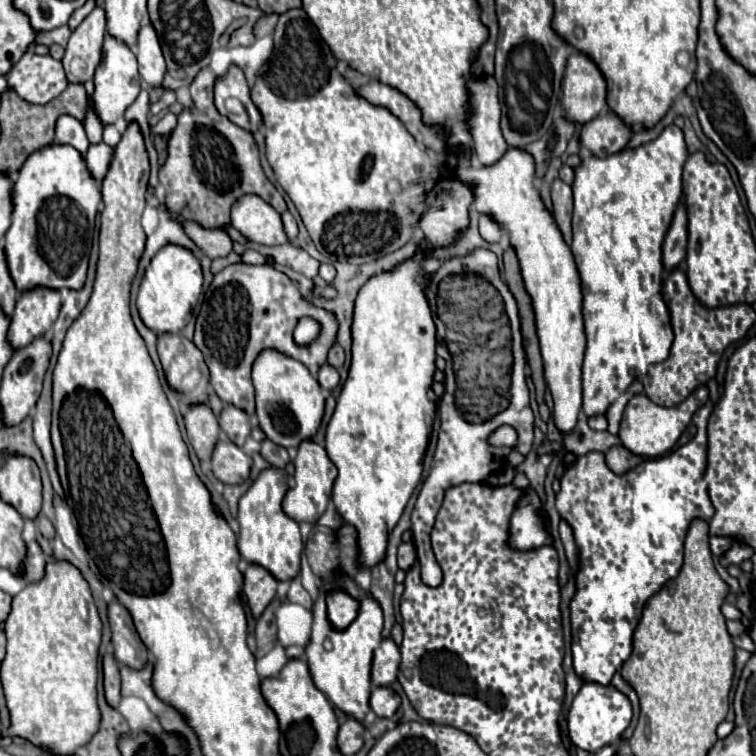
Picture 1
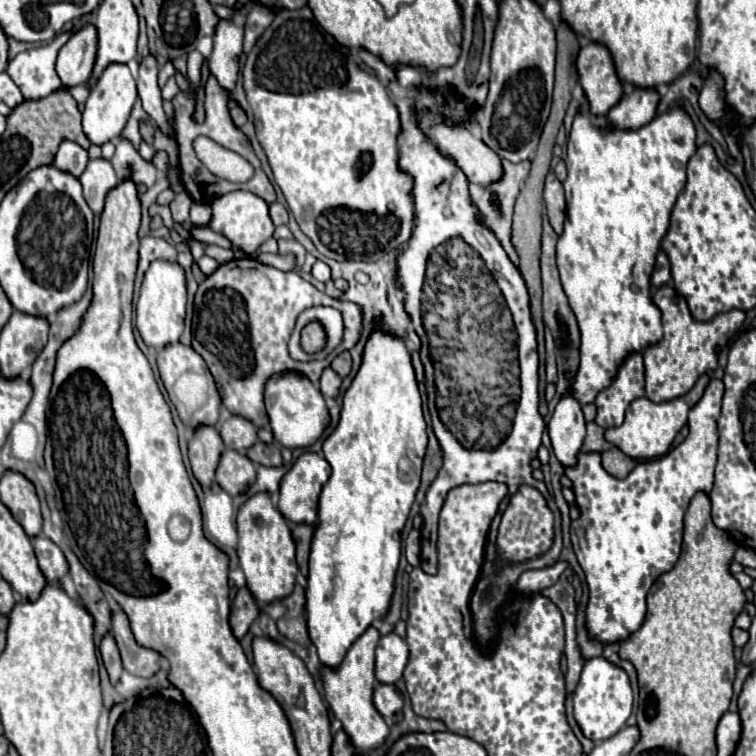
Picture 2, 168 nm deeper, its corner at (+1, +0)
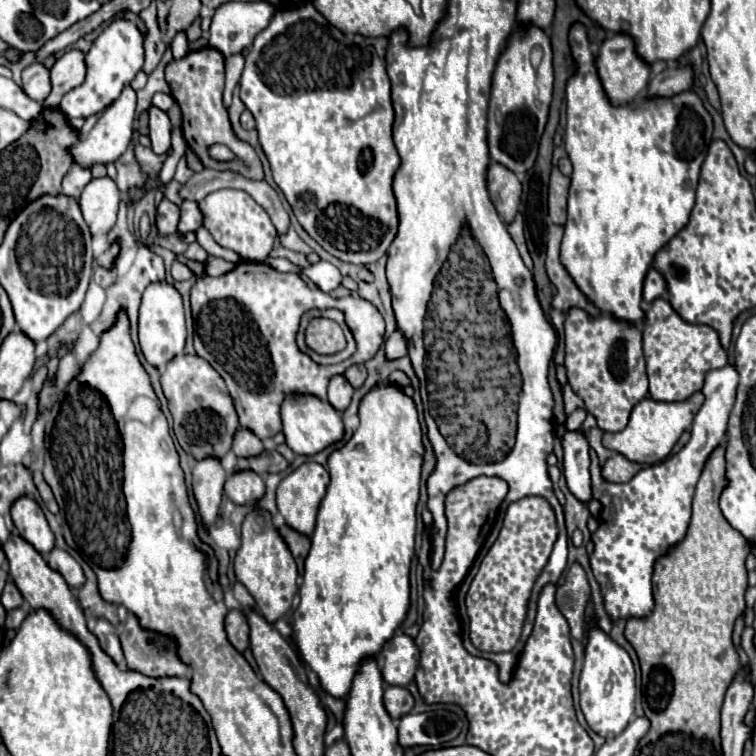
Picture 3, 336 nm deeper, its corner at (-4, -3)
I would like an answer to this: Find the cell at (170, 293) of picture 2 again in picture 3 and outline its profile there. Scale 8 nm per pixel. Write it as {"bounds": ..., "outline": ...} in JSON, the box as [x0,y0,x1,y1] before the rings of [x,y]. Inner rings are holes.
{"bounds":[138,282,186,368],"outline":[[[158,282],[150,284],[142,296],[140,304],[140,320],[138,320],[138,340],[142,356],[148,364],[162,368],[174,356],[182,354],[186,342],[186,324],[184,324],[184,306],[178,290],[172,284]]]}

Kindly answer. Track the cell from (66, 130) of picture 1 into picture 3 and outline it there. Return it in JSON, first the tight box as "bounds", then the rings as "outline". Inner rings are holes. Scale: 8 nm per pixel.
{"bounds":[62,164,92,200],"outline":[[[74,164],[74,166],[70,168],[70,172],[64,176],[62,194],[78,200],[80,194],[82,194],[82,190],[84,190],[84,186],[86,186],[90,180],[92,180],[90,170],[84,170],[84,168],[80,168],[78,164]]]}

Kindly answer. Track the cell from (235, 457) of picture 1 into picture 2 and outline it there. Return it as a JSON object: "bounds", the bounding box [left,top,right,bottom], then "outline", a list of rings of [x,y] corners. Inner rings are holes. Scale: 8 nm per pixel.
{"bounds":[215,449,255,495],"outline":[[[225,449],[215,473],[215,481],[229,495],[239,495],[255,481],[255,463],[235,449]]]}

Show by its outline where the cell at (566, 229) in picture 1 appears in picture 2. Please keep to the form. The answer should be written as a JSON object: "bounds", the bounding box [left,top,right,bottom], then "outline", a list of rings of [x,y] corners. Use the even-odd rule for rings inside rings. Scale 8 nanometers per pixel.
{"bounds":[545,173,565,235],"outline":[[[549,173],[545,179],[545,205],[551,227],[555,229],[557,235],[561,235],[565,221],[565,191],[561,181],[553,173]]]}

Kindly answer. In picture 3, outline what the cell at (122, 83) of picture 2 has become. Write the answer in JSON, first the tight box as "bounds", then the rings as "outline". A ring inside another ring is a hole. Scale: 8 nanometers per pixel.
{"bounds":[70,86,136,170],"outline":[[[126,86],[122,90],[122,94],[108,106],[104,108],[100,114],[90,116],[84,126],[78,130],[78,138],[76,138],[76,146],[70,146],[70,154],[72,160],[90,170],[94,164],[110,164],[116,162],[128,148],[130,140],[132,140],[132,124],[134,124],[134,110],[136,110],[136,92]]]}

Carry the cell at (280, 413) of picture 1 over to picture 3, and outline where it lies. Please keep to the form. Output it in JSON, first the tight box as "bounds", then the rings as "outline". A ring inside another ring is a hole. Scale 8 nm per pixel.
{"bounds":[282,394,344,456],"outline":[[[292,394],[282,404],[282,432],[286,436],[286,444],[296,452],[304,456],[314,456],[328,448],[330,444],[336,444],[344,438],[344,424],[340,412],[332,408],[330,402],[322,402],[316,396],[308,394]]]}

